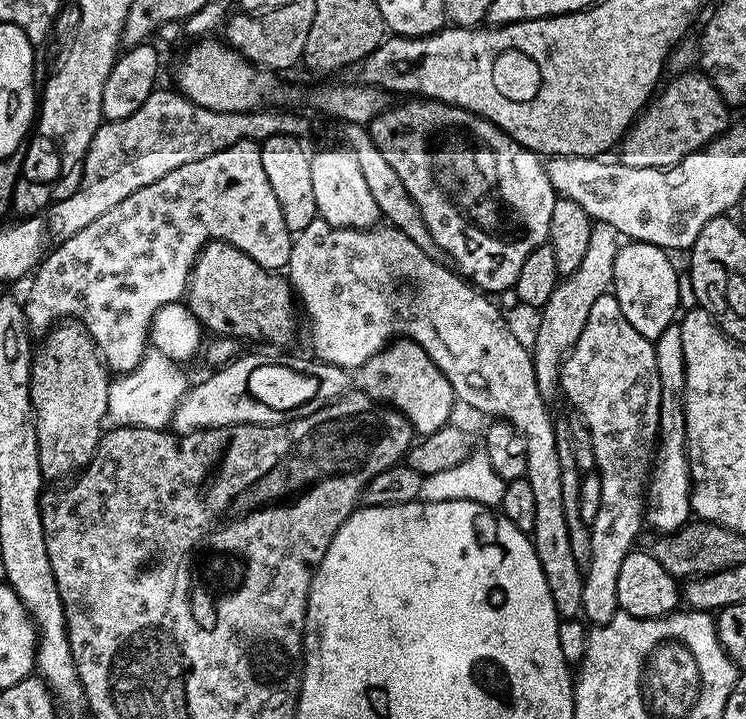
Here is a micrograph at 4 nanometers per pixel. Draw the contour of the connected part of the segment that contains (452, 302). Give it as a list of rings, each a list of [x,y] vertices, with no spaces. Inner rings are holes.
[[[317,218],[314,222],[310,222],[310,226],[306,226],[306,230],[302,230],[301,232],[295,233],[294,239],[292,241],[292,249],[290,250],[290,258],[288,259],[288,267],[286,269],[286,279],[289,284],[292,285],[293,293],[298,301],[299,307],[302,309],[302,316],[308,319],[308,344],[312,347],[312,352],[314,355],[317,356],[317,361],[320,364],[333,364],[334,366],[338,366],[339,368],[346,368],[349,370],[358,370],[360,369],[363,364],[370,358],[374,358],[374,354],[378,354],[382,351],[383,348],[387,348],[389,344],[392,343],[393,340],[397,338],[407,338],[409,340],[413,340],[418,346],[422,346],[422,350],[426,350],[426,354],[430,354],[430,358],[434,362],[434,366],[438,366],[438,370],[442,370],[442,374],[446,376],[448,381],[450,382],[450,386],[454,390],[454,394],[456,395],[457,401],[461,405],[469,404],[470,407],[473,408],[476,412],[485,412],[486,415],[492,416],[488,418],[495,418],[496,420],[507,420],[509,424],[514,425],[516,431],[519,432],[520,436],[524,440],[524,453],[526,454],[526,477],[530,484],[532,491],[534,492],[534,499],[535,499],[535,519],[534,519],[534,526],[530,533],[530,539],[532,541],[532,545],[536,547],[536,553],[538,554],[538,562],[542,566],[542,574],[546,574],[546,586],[550,586],[550,598],[554,600],[554,606],[556,607],[556,615],[561,618],[576,618],[581,615],[580,607],[582,606],[582,586],[584,585],[584,578],[582,575],[582,565],[578,562],[574,562],[574,554],[570,551],[570,534],[568,533],[568,527],[566,526],[566,510],[562,506],[562,466],[558,462],[558,446],[556,445],[556,429],[557,425],[555,423],[552,424],[552,416],[548,413],[547,408],[544,406],[546,404],[546,398],[541,395],[540,391],[538,390],[538,384],[536,379],[534,378],[534,366],[532,365],[532,354],[531,351],[526,347],[526,344],[523,344],[522,341],[519,340],[518,337],[512,333],[512,328],[510,325],[504,321],[504,316],[502,313],[499,312],[498,309],[495,308],[494,305],[491,304],[489,297],[485,295],[485,293],[477,290],[473,285],[469,284],[467,280],[461,278],[451,267],[443,268],[445,265],[441,263],[439,260],[431,260],[429,256],[426,254],[422,254],[422,250],[418,250],[418,246],[414,246],[414,242],[410,242],[410,238],[406,238],[406,234],[402,234],[402,230],[398,230],[397,228],[393,228],[391,226],[377,226],[375,228],[335,228],[334,226],[330,226],[324,220]]]

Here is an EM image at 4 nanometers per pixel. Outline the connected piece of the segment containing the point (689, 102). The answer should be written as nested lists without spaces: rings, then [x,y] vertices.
[[[680,74],[636,117],[618,145],[619,163],[635,168],[670,168],[682,157],[698,152],[729,127],[730,109],[702,74]]]

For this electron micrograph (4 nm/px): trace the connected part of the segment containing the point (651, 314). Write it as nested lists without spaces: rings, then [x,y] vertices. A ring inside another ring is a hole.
[[[624,242],[616,249],[614,258],[614,278],[611,291],[622,306],[622,314],[642,338],[656,341],[677,319],[676,307],[680,304],[680,280],[676,268],[668,261],[669,253],[653,244]]]

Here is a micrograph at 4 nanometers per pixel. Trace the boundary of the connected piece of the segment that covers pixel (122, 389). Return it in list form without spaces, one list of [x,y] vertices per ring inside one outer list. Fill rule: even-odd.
[[[151,346],[146,348],[139,366],[134,371],[117,375],[109,381],[107,390],[107,423],[113,427],[136,427],[158,429],[160,431],[167,429],[171,425],[177,406],[190,387],[190,381],[187,380],[180,368],[181,365],[177,361],[166,357],[166,354],[163,354],[157,348]]]

